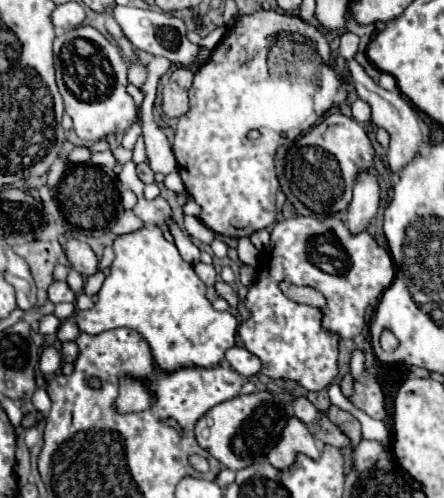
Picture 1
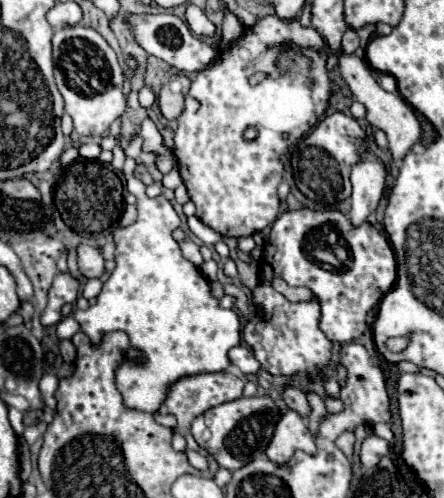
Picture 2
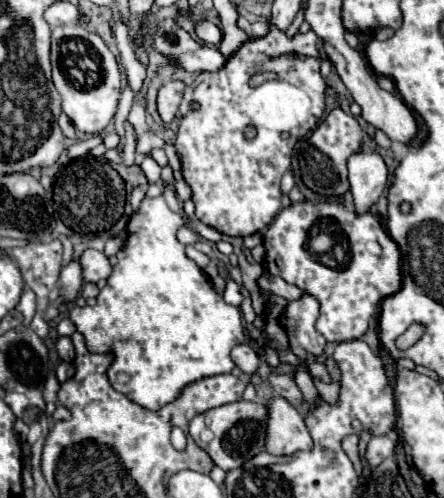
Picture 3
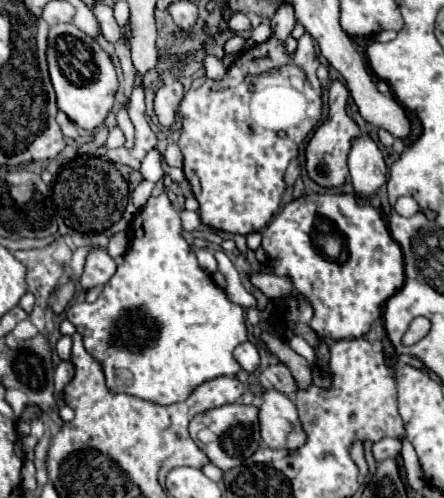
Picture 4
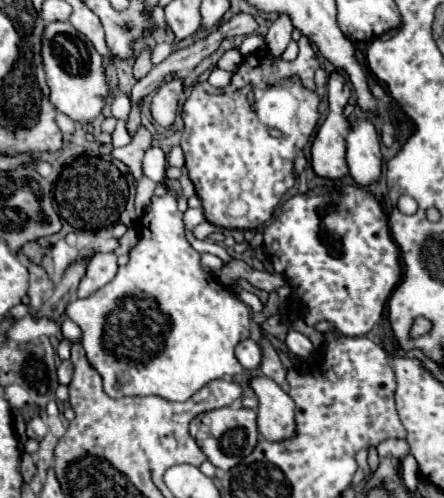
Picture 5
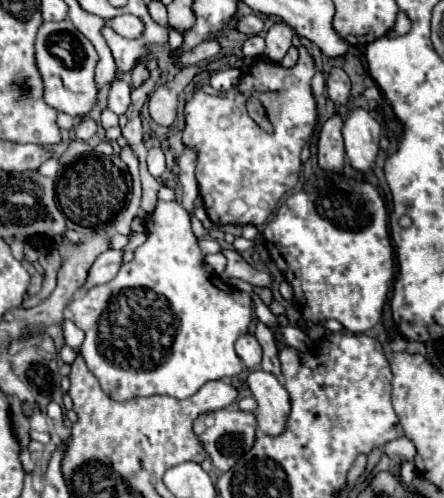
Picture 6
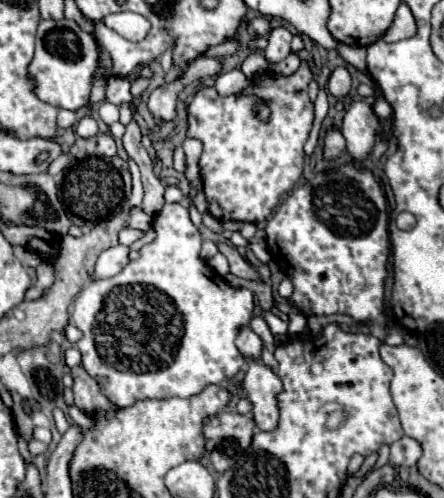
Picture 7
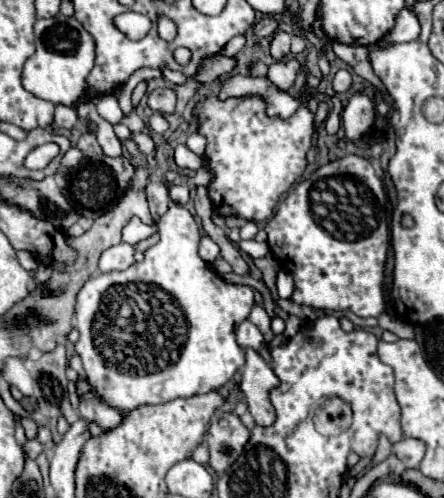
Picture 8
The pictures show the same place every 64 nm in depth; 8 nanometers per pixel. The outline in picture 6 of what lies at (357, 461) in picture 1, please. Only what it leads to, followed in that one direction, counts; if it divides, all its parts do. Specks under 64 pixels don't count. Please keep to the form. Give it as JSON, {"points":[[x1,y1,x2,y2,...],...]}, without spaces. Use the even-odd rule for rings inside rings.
{"points":[[408,438,390,440,388,444,382,446,382,452,384,452,388,458,396,460,398,464,408,462,408,460,414,460,414,456,416,456,416,448,414,448,414,444,412,444]]}

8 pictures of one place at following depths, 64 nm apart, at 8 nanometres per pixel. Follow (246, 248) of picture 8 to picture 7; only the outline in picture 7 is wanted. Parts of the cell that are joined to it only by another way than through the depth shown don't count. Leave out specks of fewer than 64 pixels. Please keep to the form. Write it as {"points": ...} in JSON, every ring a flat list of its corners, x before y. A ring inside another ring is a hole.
{"points":[[263,241,262,243,249,243,247,248,253,251,255,256,264,264,269,263,272,260,272,255,268,252,267,245]]}

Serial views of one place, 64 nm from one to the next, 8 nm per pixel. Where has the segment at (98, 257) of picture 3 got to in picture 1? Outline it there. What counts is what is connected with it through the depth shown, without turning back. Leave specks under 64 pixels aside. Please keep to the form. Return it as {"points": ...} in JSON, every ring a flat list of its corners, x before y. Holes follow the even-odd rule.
{"points":[[68,238,64,244,66,258,74,270,78,270,84,276,90,276,98,270,98,260,92,252,92,248,86,242,80,242,76,238]]}

